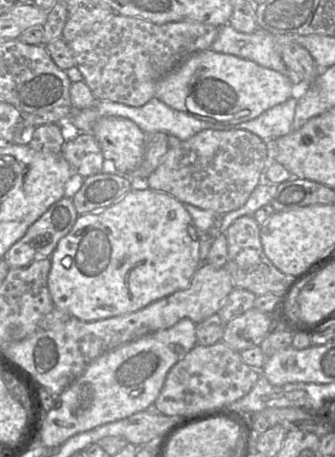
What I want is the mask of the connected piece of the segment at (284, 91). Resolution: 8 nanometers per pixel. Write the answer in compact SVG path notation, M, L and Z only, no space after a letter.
M208 49L188 57L161 78L154 98L196 119L230 125L253 120L293 96L295 85L288 75L248 59Z

